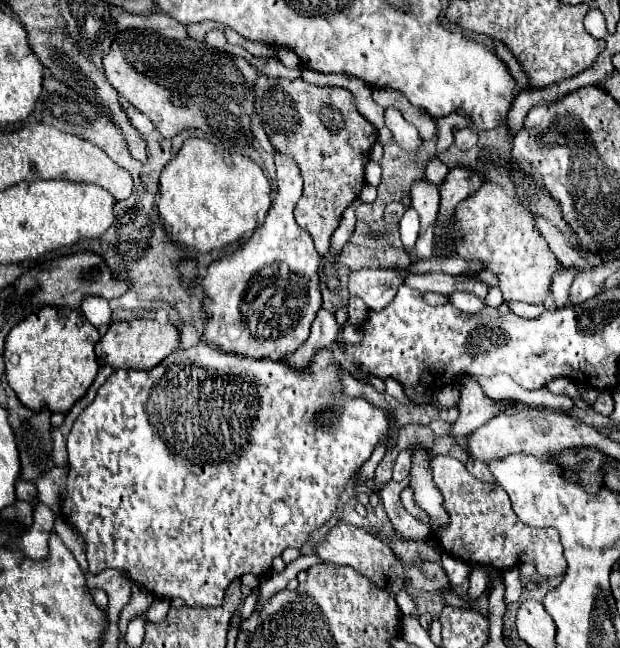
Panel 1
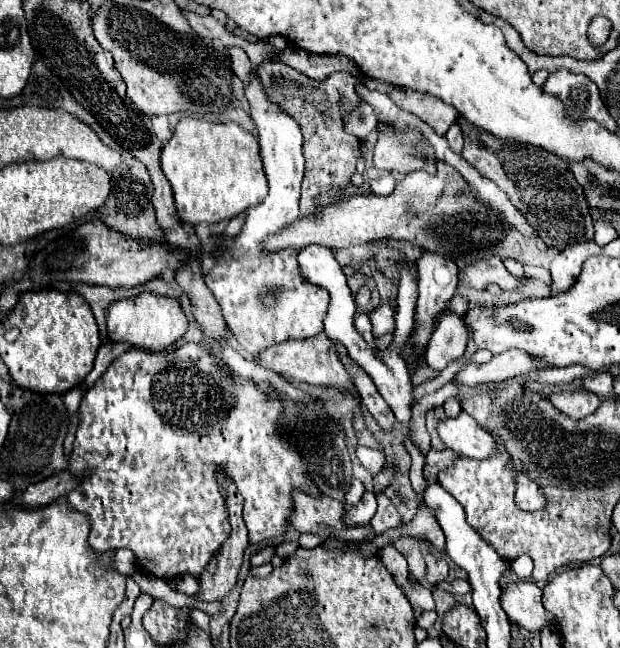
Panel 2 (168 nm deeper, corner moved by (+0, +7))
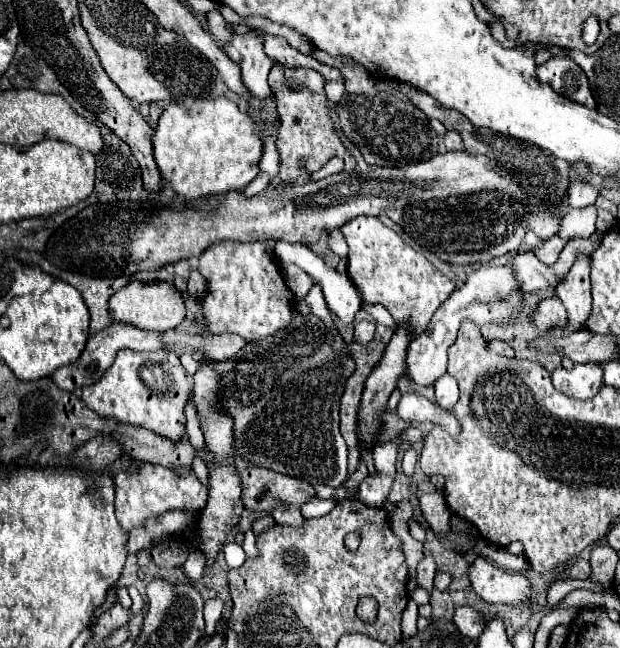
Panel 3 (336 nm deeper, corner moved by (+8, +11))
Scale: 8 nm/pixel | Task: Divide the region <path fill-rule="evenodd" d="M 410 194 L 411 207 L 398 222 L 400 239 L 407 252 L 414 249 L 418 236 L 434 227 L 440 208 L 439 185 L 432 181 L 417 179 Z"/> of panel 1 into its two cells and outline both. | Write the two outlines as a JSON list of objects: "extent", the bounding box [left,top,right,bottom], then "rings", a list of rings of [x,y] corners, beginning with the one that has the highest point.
[{"extent":[410,179,440,235],"rings":[[[417,179],[410,191],[411,207],[419,213],[421,219],[420,235],[425,234],[428,228],[434,227],[438,221],[440,208],[439,185],[432,181]]]},{"extent":[398,207,421,252],"rings":[[[413,207],[407,208],[402,217],[398,222],[398,230],[402,245],[408,252],[414,249],[417,238],[420,236],[421,219],[419,213]]]}]

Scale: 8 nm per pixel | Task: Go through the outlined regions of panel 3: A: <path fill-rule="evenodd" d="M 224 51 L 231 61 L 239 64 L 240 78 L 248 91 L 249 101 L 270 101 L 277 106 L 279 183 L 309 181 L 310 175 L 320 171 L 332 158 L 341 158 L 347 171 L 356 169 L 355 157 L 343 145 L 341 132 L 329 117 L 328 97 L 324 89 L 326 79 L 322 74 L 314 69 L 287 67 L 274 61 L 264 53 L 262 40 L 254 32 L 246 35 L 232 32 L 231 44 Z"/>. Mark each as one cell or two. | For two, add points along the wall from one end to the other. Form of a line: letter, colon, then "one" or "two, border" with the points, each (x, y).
A: two, border (276, 62), (270, 68), (267, 76), (267, 84), (274, 94), (274, 104)

